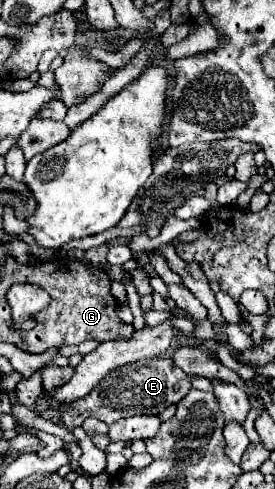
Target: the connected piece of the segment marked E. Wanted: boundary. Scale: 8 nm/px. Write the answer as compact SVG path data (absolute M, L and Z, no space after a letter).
M154 357L148 361L114 369L114 373L110 373L110 377L104 383L100 383L88 397L78 399L68 407L64 407L60 421L68 427L78 427L90 415L98 417L104 423L112 423L120 417L130 417L130 415L158 415L168 405L174 405L180 399L184 399L188 391L190 391L190 377L180 367L176 367L170 357Z

